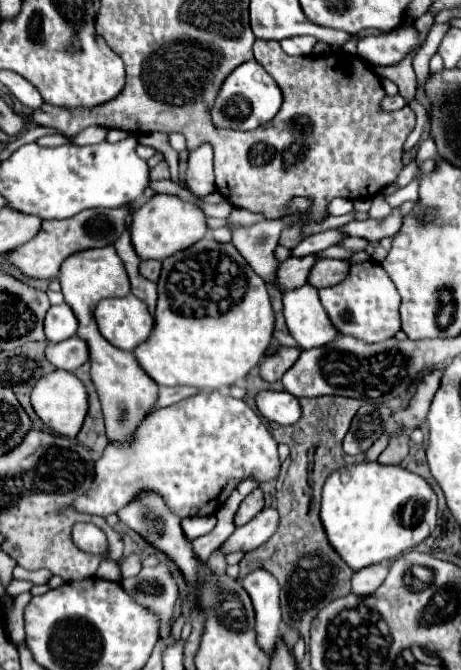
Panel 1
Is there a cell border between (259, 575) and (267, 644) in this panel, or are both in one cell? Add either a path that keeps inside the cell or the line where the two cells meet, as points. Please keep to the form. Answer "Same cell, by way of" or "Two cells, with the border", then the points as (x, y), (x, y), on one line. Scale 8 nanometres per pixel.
Same cell, by way of (261, 591), (262, 608)

